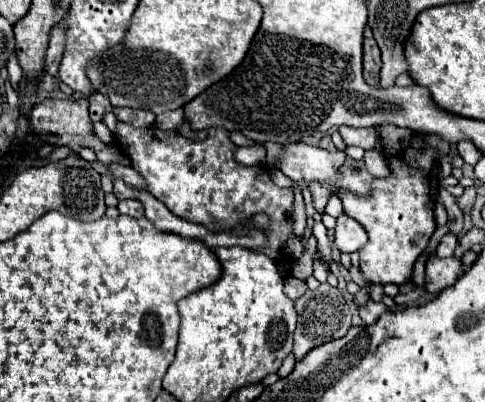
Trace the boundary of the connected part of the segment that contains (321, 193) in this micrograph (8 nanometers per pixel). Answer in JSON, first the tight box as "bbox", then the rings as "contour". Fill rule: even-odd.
{"bbox":[308,183,332,213],"contour":[[[310,183],[308,187],[310,187],[310,191],[312,191],[316,211],[324,213],[324,207],[326,207],[326,203],[328,203],[330,195],[332,195],[332,193],[330,193],[330,187],[328,187],[326,183]]]}

